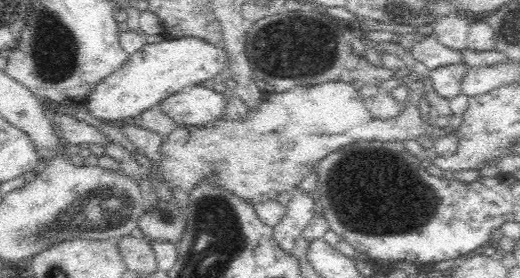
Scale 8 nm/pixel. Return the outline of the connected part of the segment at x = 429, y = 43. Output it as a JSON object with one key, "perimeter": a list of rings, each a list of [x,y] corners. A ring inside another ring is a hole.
{"perimeter":[[[434,35],[418,40],[410,47],[410,51],[414,59],[424,63],[430,70],[462,62],[460,51],[442,45]]]}

